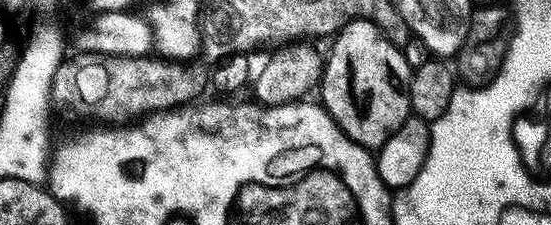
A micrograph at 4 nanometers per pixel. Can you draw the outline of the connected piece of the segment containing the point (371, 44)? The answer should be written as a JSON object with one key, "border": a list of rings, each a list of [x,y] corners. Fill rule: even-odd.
{"border":[[[372,21],[348,25],[331,43],[331,54],[326,54],[321,80],[322,108],[353,143],[377,151],[412,116],[409,87],[413,67],[402,48]]]}

